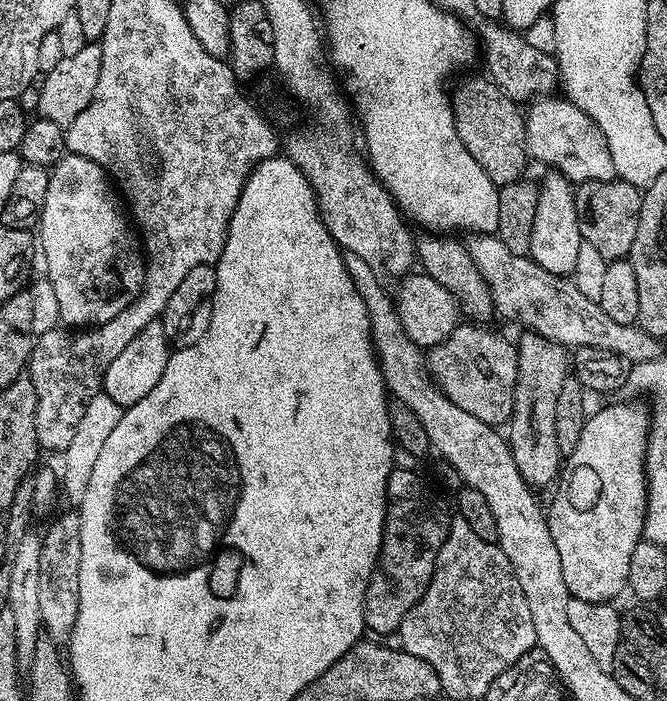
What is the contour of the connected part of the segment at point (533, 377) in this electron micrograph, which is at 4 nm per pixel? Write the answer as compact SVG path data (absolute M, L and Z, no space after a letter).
M525 331L523 335L516 350L520 373L516 379L512 418L506 428L506 439L522 478L533 489L540 490L552 479L553 483L562 472L562 457L558 450L558 438L554 434L554 417L562 382L566 382L570 374L570 352L563 344L545 340L537 332Z

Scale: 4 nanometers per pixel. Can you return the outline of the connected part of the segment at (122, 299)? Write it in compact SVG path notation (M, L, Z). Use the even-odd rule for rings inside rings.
M66 154L58 163L52 165L46 190L46 206L42 206L38 225L38 248L39 251L40 248L44 251L43 271L50 286L54 286L60 318L65 325L104 324L114 318L114 314L118 314L123 305L132 304L144 287L146 256L142 251L141 241L122 207L121 197L113 181L104 168L90 158Z

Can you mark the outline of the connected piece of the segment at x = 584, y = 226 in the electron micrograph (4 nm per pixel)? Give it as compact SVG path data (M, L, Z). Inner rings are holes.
M619 178L581 183L576 188L576 209L581 241L595 246L604 260L611 262L625 259L631 253L634 234L638 234L641 199L641 189Z

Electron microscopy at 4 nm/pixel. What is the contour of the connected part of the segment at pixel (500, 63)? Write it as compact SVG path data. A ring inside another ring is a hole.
M484 22L481 25L478 40L482 45L482 64L484 60L487 75L508 97L517 102L532 102L539 97L551 97L561 87L560 67L553 53L530 46L519 31L503 23Z

